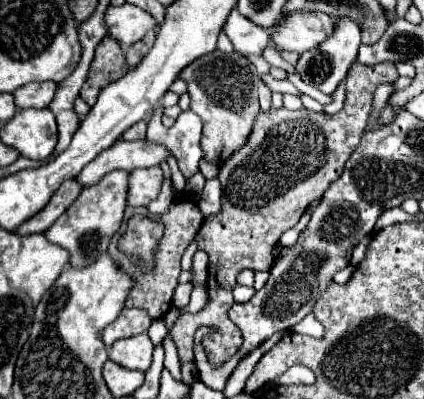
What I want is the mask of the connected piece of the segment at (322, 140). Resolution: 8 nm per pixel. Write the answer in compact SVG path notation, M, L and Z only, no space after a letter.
M381 62L377 66L363 66L363 64L353 64L349 76L347 76L347 98L343 110L337 114L329 116L325 112L311 112L311 110L297 110L291 112L287 108L281 110L269 110L269 112L259 112L257 120L253 124L253 130L247 138L247 144L241 146L237 152L233 152L225 164L221 164L219 170L219 180L221 180L221 210L215 216L207 216L201 230L195 236L195 242L199 250L207 252L209 256L209 278L207 278L207 292L209 300L207 306L197 312L197 314L183 314L177 318L177 322L171 328L171 338L177 346L179 360L181 364L193 360L193 339L195 330L199 326L213 326L215 332L204 339L205 350L209 353L208 359L211 366L221 366L225 364L241 346L241 332L239 328L231 322L228 316L229 308L233 304L231 290L237 284L235 278L241 270L253 268L253 270L269 270L273 264L273 248L279 240L279 236L297 224L297 220L303 216L307 206L313 200L319 200L323 192L341 176L343 166L349 158L349 154L357 148L365 126L367 118L373 110L373 94L379 84L383 82L395 82L399 78L397 68L393 62Z

